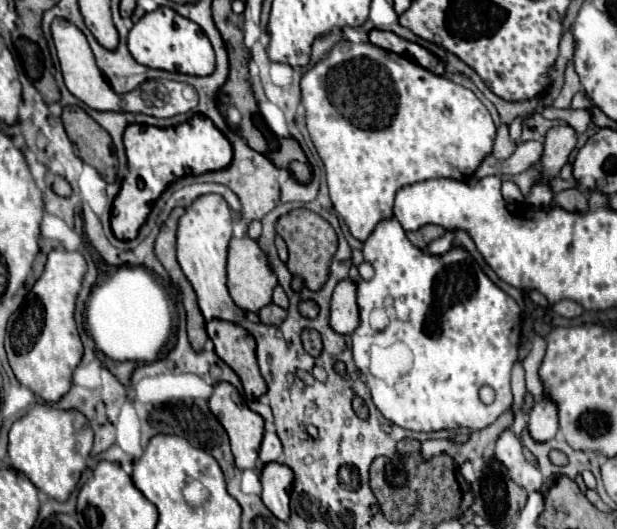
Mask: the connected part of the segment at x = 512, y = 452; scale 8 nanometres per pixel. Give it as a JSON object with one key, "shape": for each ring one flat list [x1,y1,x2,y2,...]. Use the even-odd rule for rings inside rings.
{"shape":[[505,430,501,434,501,438,497,440,493,458,507,468,511,480,517,486,521,486,523,490,533,492,533,490,541,488,541,484,543,484,541,472,531,462,527,462,527,458,523,456,523,450,521,450,521,442,517,440,517,436,511,430]]}

